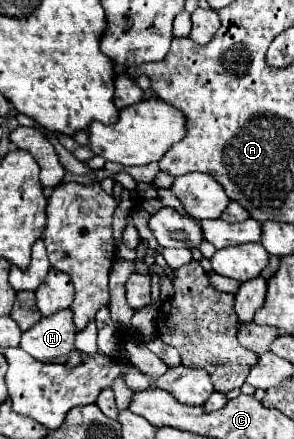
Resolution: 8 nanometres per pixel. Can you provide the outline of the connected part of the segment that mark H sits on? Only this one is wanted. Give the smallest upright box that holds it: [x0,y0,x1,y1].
[20,309,74,363]

